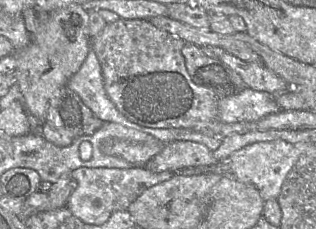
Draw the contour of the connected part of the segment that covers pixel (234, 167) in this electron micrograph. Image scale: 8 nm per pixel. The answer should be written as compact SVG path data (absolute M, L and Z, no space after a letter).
M273 140L247 145L232 153L226 162L229 174L243 183L254 185L265 202L278 199L284 181L298 159L299 154L295 144L284 140Z

